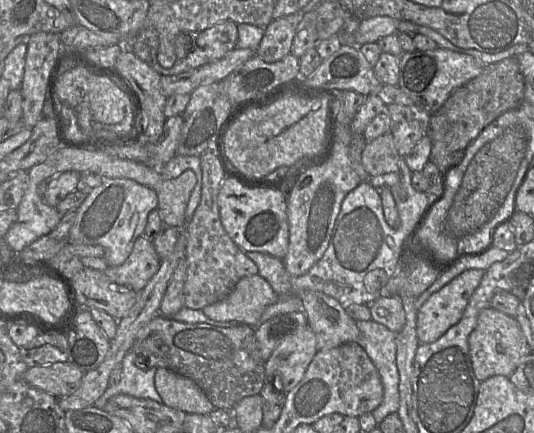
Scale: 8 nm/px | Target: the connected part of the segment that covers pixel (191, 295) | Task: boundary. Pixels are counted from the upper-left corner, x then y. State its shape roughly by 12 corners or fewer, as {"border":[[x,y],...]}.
{"border":[[199,157],[201,199],[185,225],[184,306],[223,300],[240,279],[239,247],[219,217],[225,175]]}

